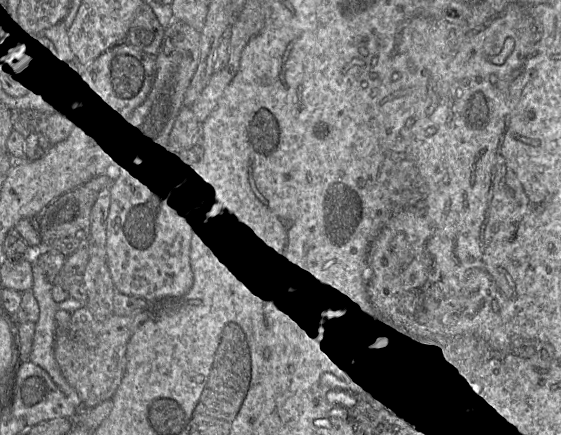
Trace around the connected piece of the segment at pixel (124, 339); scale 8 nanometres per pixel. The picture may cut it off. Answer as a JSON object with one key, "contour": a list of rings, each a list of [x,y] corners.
{"contour":[[[85,305],[71,314],[68,325],[57,327],[55,359],[64,378],[77,391],[82,408],[93,408],[113,397],[125,374],[129,340],[148,318],[149,312],[145,309],[134,315],[112,314],[98,319]]]}

